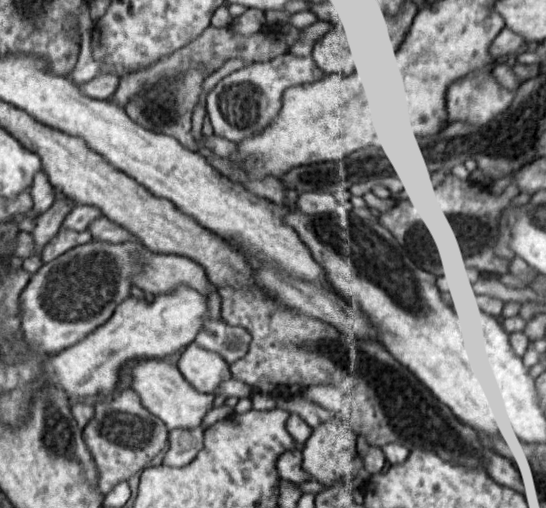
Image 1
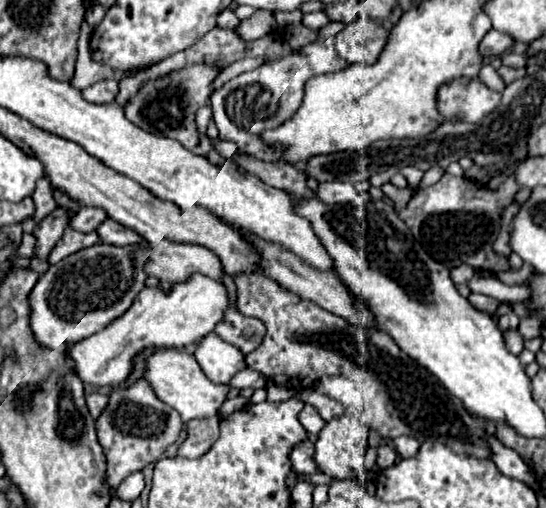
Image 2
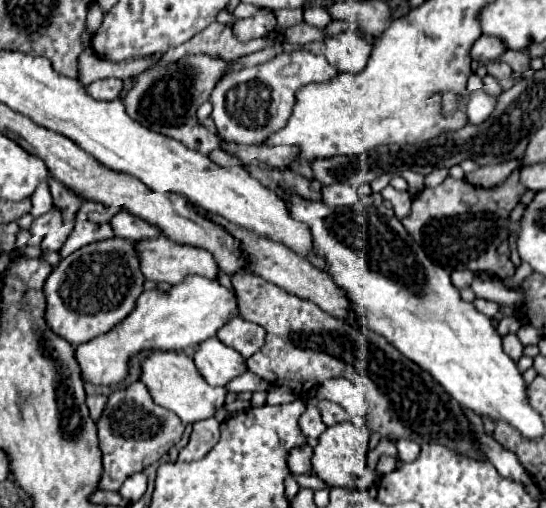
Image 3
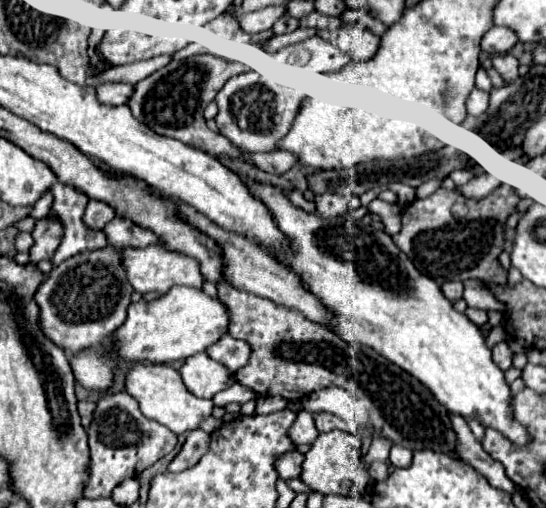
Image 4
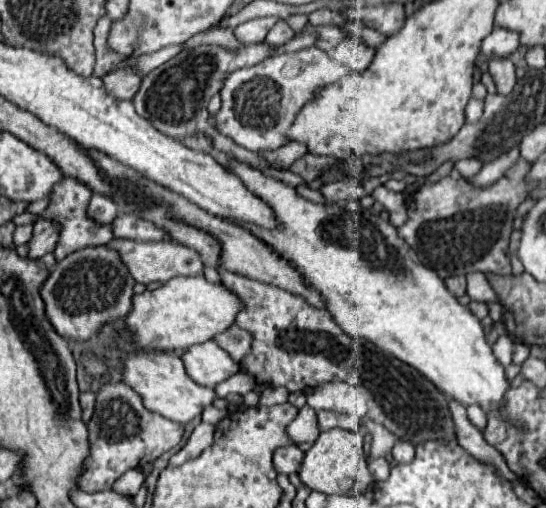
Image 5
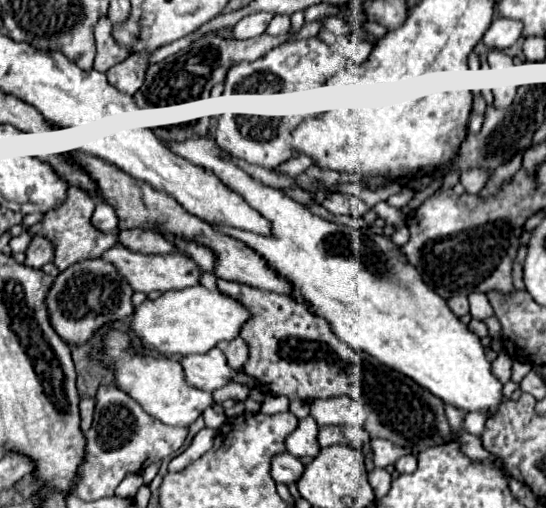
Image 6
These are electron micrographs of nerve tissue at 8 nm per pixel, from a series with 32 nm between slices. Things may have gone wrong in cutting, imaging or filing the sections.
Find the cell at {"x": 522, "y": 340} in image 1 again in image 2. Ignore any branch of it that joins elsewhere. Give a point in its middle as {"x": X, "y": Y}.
{"x": 513, "y": 340}

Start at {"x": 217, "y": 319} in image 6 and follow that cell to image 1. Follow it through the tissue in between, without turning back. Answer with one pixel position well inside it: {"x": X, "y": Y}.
{"x": 143, "y": 330}

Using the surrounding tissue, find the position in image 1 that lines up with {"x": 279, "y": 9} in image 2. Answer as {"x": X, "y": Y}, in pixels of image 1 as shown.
{"x": 269, "y": 8}

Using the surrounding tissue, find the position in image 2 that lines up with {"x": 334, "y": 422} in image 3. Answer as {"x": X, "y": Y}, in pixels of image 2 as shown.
{"x": 333, "y": 418}

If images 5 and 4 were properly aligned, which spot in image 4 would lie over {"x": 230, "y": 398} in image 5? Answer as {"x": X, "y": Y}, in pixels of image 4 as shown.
{"x": 226, "y": 408}

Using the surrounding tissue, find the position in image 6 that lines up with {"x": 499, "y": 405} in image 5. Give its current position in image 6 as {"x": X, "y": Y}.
{"x": 500, "y": 414}

